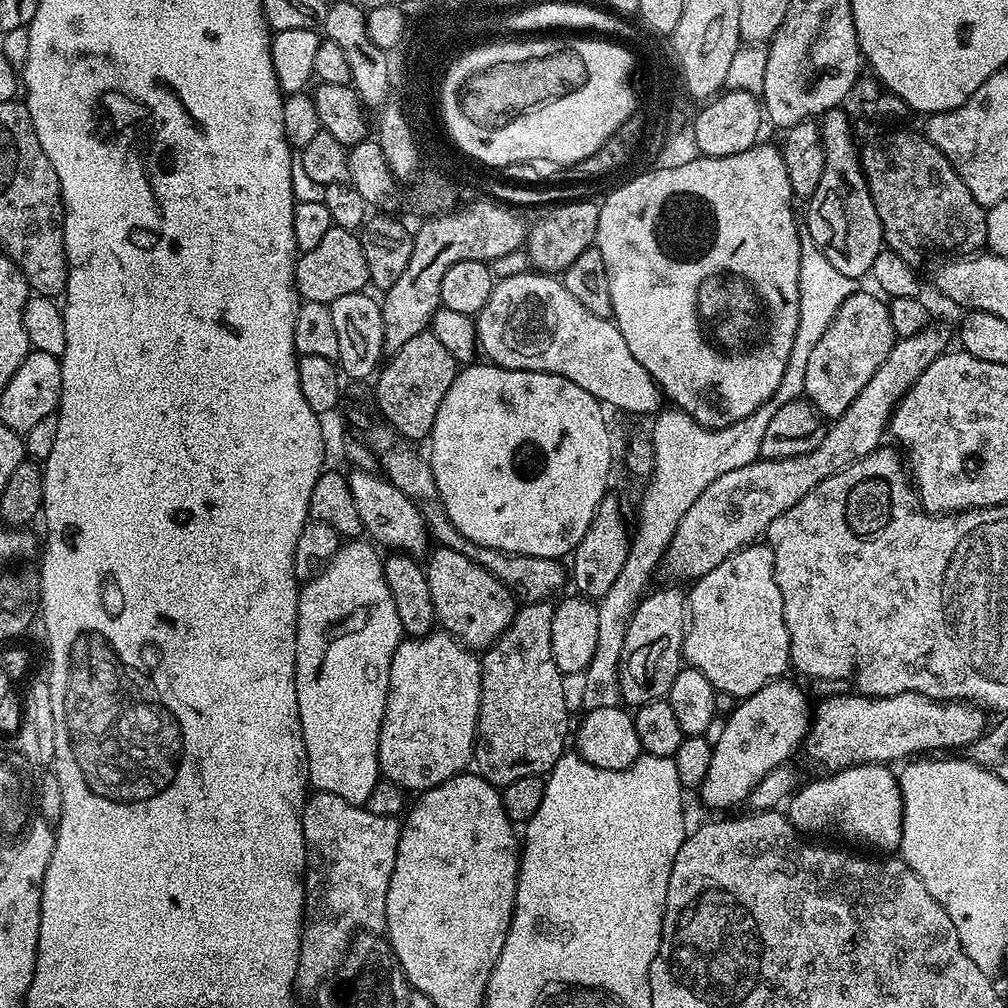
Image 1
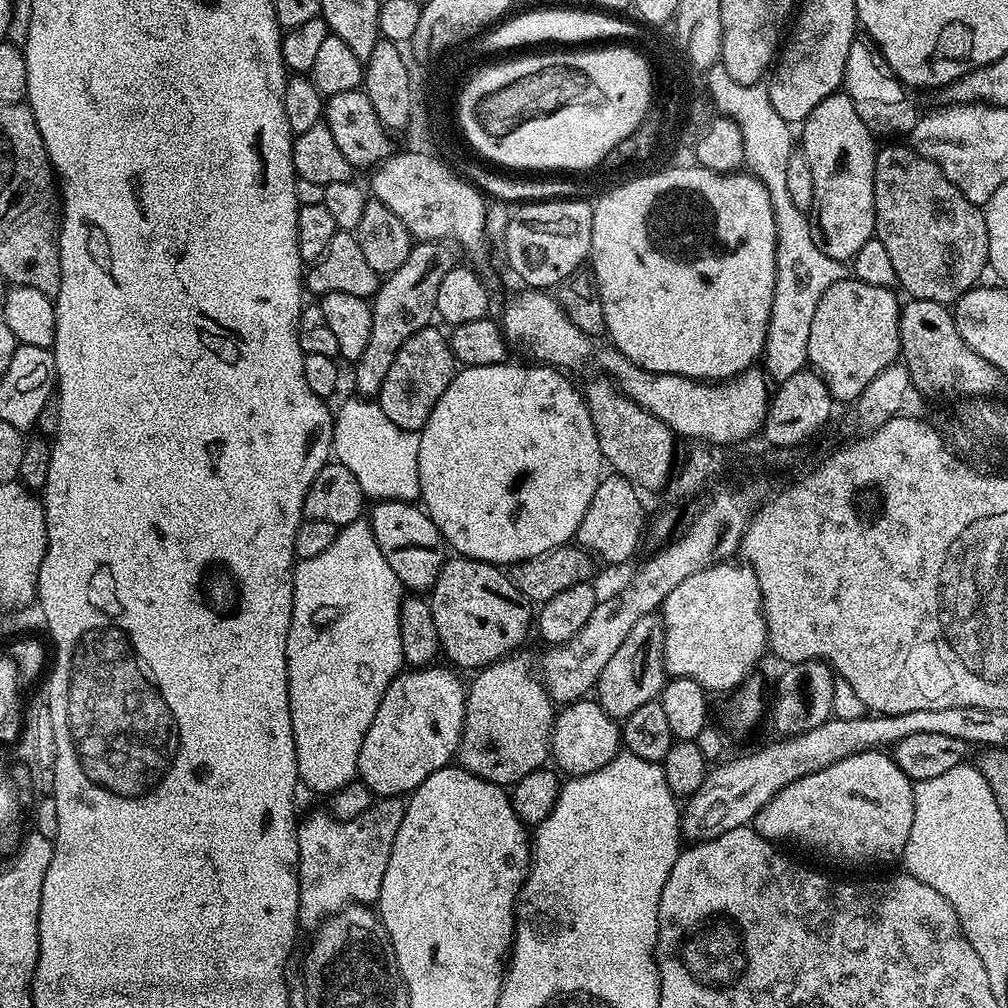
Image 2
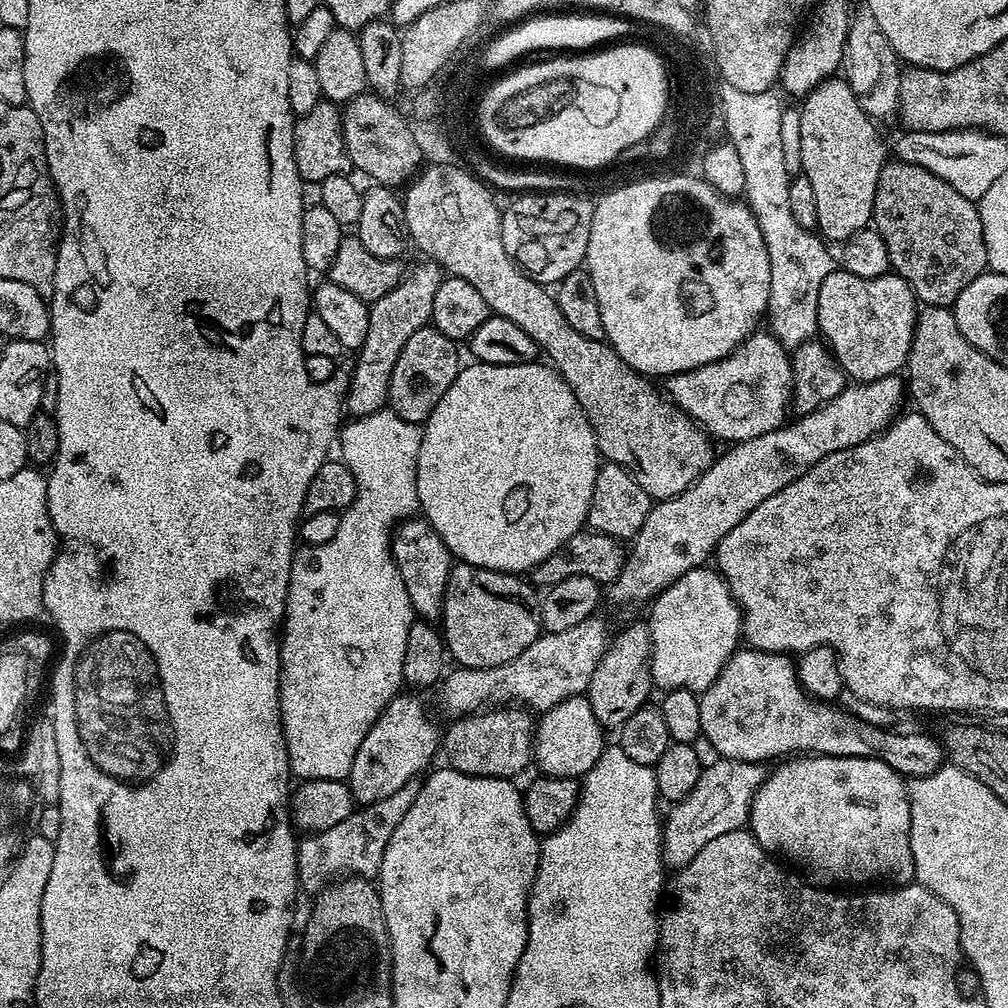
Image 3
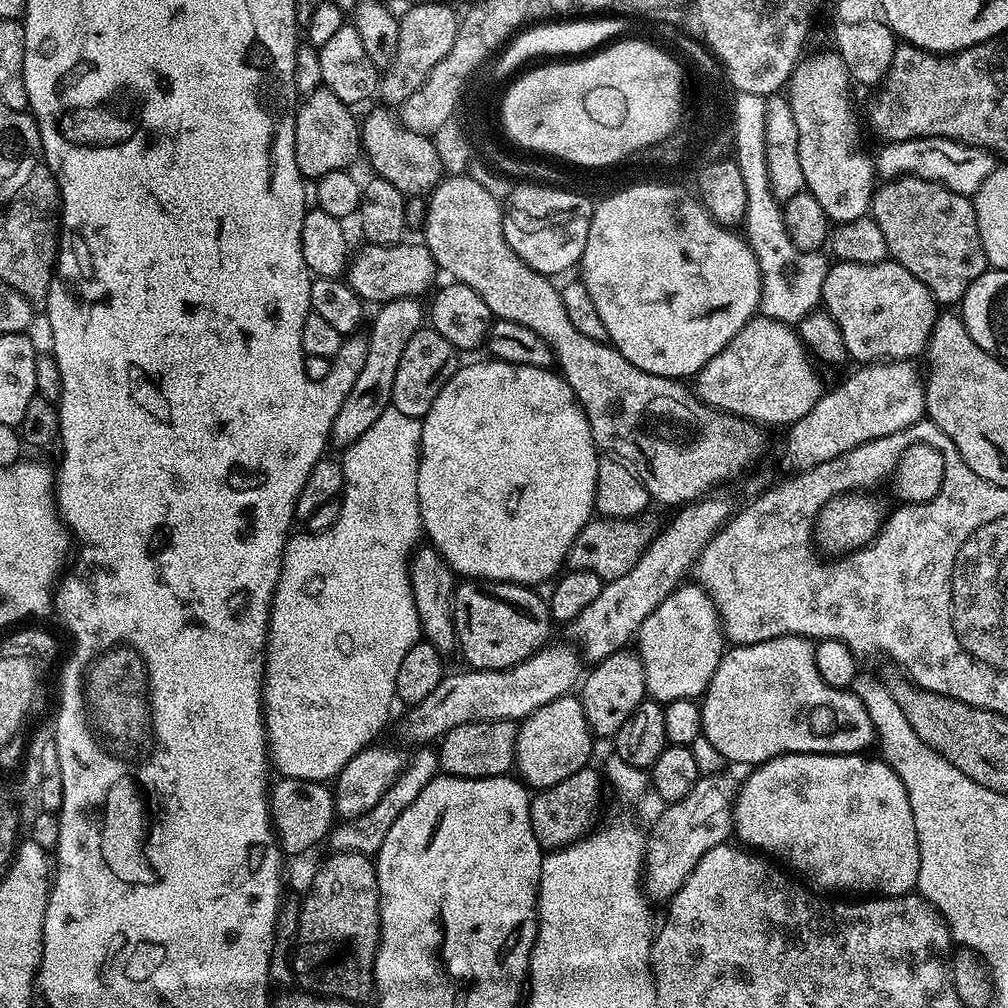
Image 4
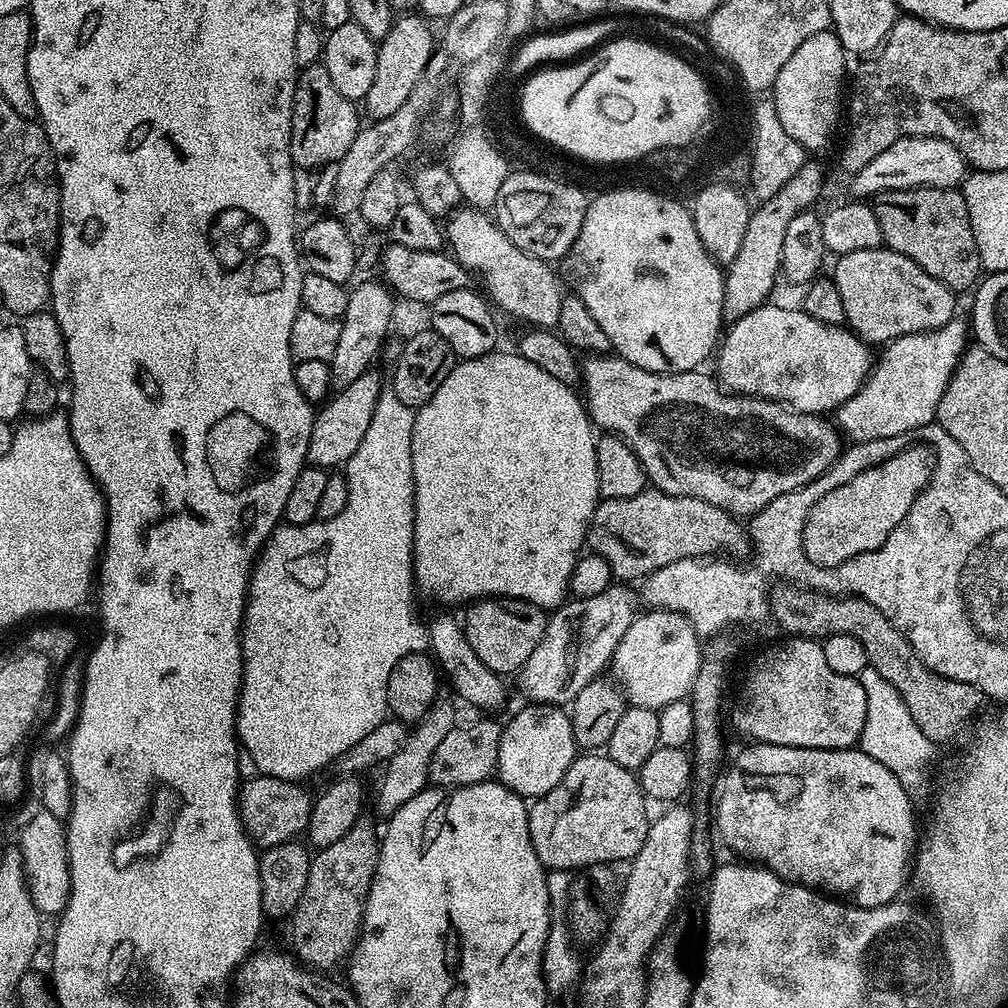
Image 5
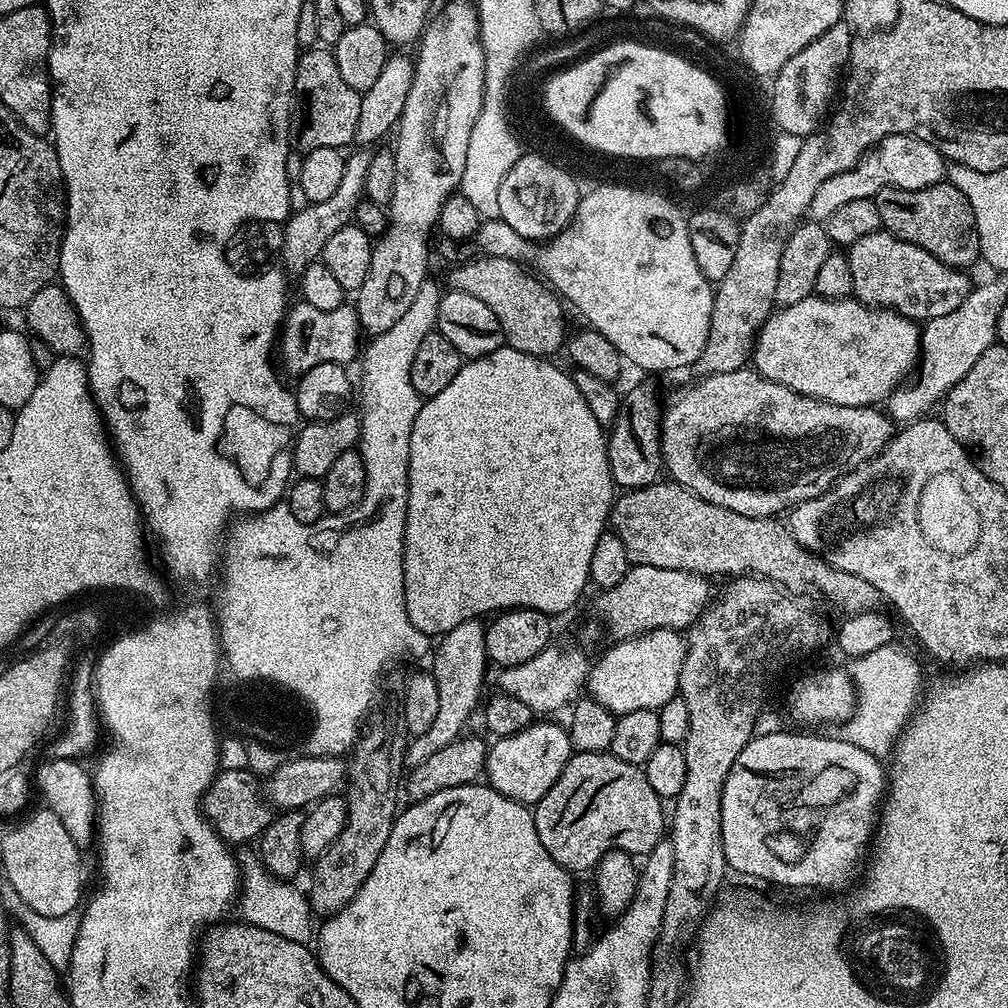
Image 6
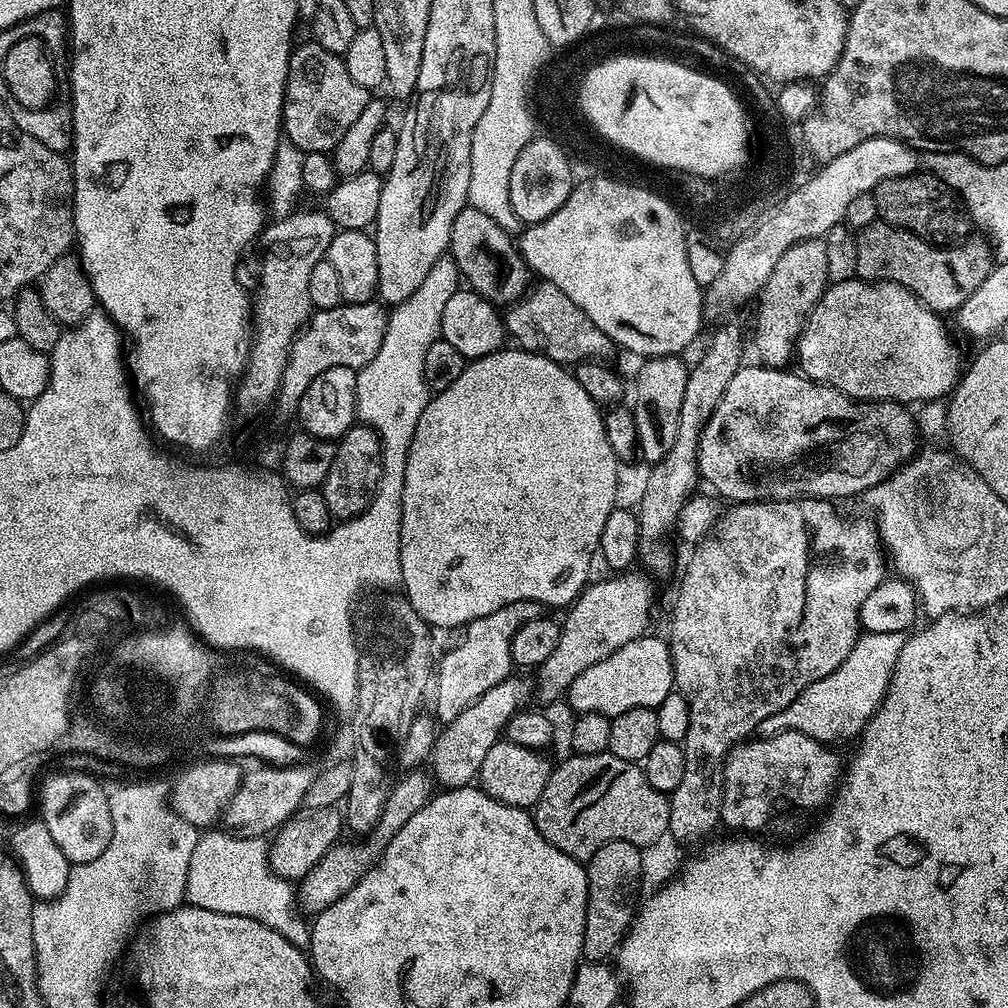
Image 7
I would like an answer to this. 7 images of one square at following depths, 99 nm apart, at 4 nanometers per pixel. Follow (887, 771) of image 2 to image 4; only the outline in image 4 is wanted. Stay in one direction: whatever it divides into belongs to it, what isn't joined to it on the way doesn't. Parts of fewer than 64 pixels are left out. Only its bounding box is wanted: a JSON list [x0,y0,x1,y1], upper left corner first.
[732,752,920,898]

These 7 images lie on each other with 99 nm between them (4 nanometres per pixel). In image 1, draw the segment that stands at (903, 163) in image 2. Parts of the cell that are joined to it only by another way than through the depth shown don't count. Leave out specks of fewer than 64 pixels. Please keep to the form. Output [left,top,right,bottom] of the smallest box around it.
[860,132,987,266]

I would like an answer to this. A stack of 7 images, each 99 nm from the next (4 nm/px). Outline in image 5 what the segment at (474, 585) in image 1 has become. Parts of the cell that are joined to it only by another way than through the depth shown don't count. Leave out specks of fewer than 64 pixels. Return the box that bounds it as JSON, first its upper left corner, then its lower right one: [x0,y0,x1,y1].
[462,596,548,673]

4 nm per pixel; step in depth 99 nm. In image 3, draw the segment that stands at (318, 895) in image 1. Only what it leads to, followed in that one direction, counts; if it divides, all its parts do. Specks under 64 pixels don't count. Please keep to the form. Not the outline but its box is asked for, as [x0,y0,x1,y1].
[296,779,420,894]

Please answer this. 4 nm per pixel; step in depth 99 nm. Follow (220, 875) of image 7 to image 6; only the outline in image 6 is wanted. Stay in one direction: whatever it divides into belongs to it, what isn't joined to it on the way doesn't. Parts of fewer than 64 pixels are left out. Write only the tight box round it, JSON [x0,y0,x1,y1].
[238,859,314,945]

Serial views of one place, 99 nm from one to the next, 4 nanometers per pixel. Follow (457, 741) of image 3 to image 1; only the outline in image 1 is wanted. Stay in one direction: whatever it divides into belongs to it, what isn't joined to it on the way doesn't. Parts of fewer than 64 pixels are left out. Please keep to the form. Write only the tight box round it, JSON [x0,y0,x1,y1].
[474,599,569,786]

